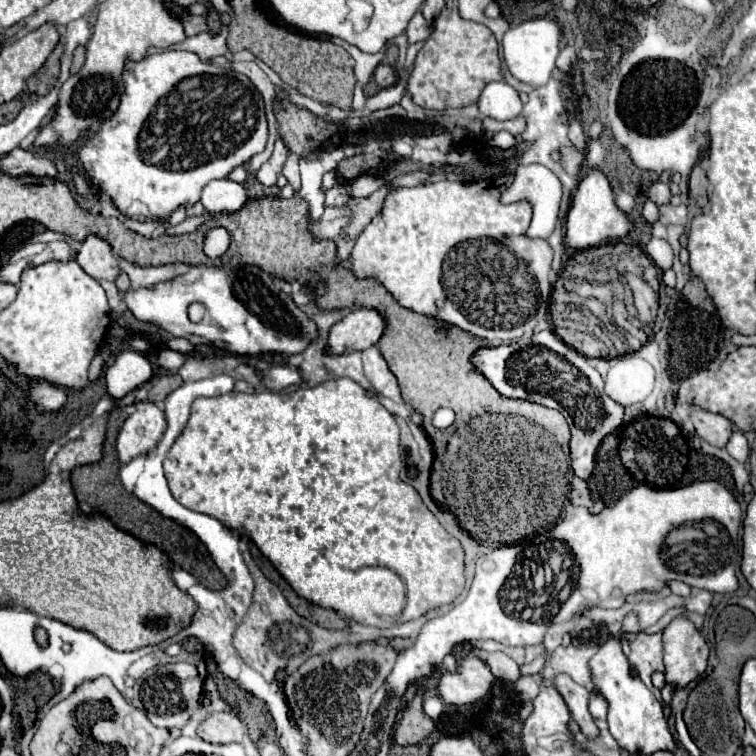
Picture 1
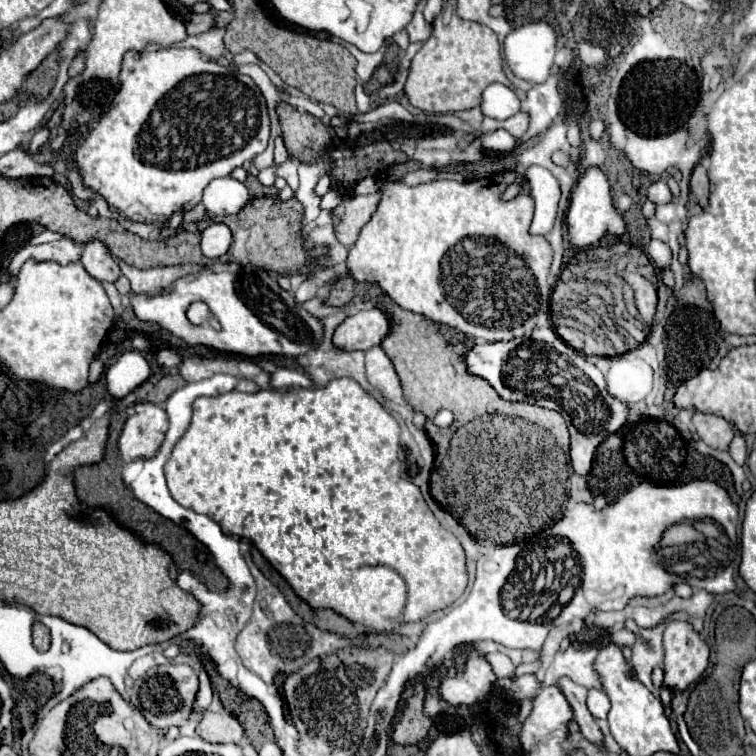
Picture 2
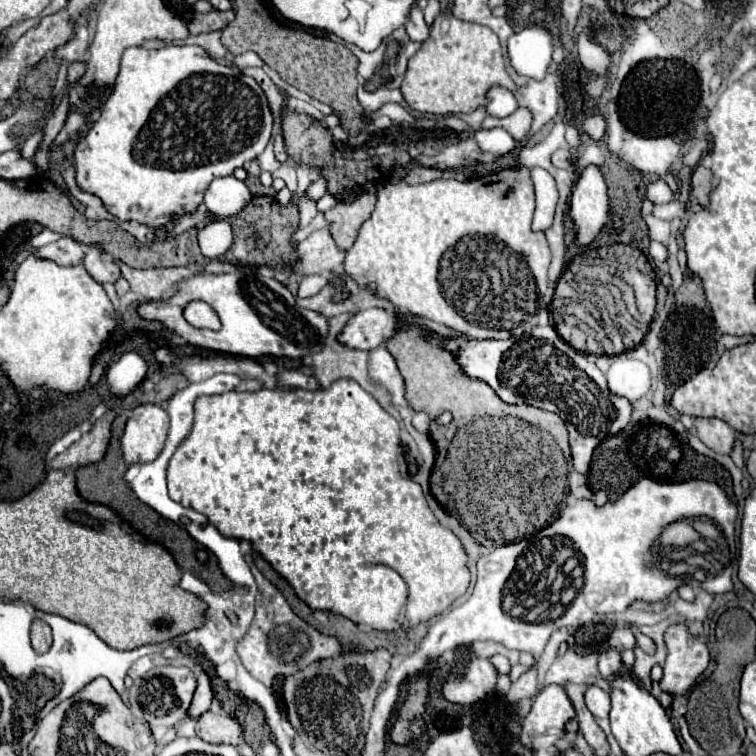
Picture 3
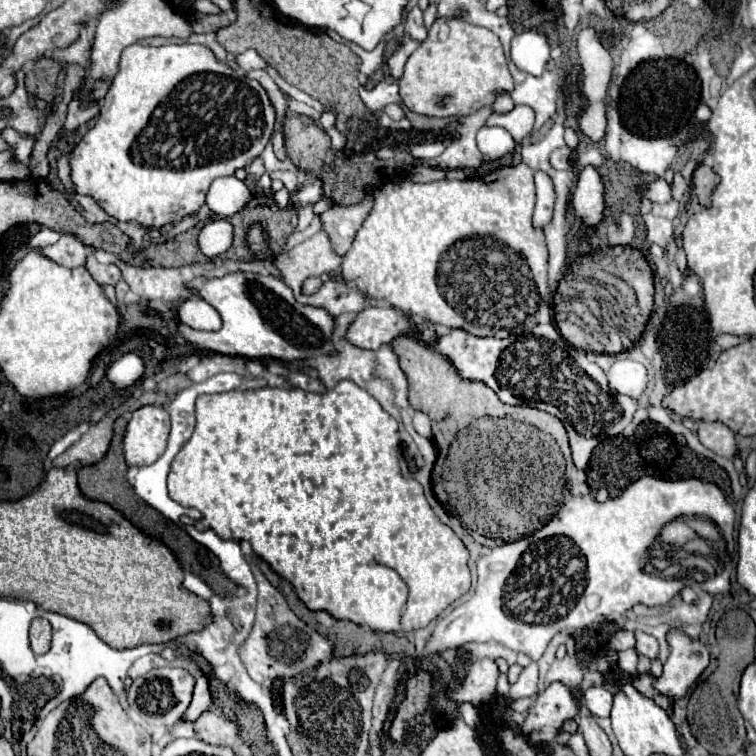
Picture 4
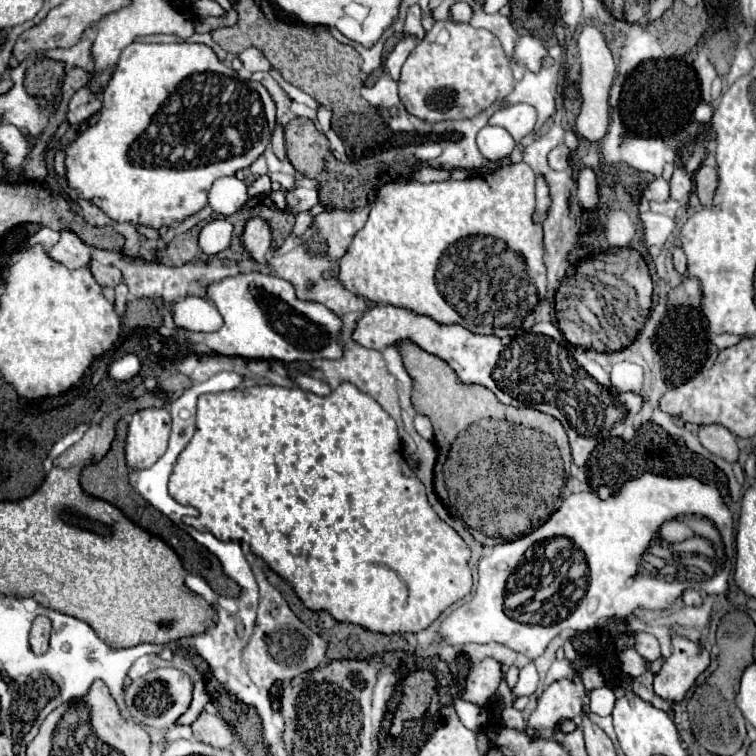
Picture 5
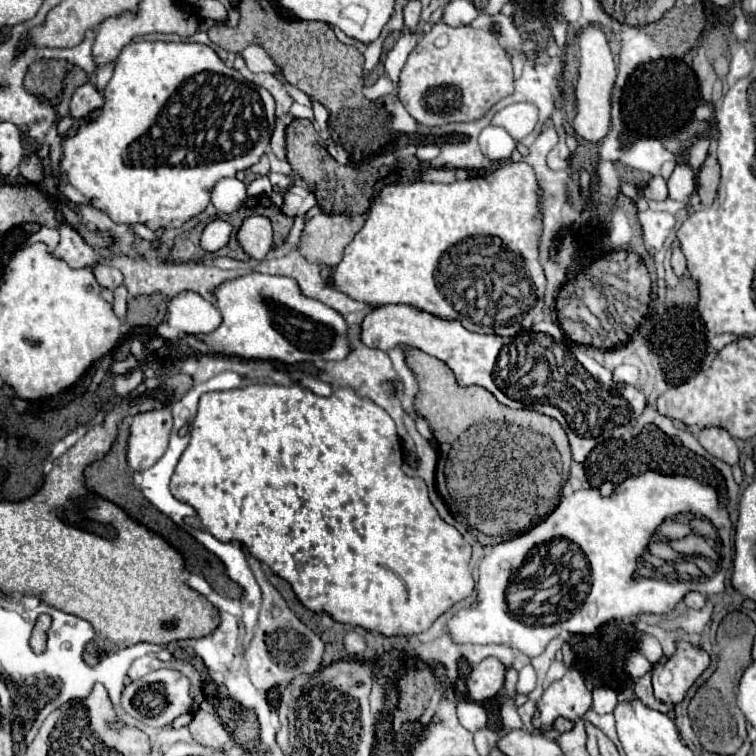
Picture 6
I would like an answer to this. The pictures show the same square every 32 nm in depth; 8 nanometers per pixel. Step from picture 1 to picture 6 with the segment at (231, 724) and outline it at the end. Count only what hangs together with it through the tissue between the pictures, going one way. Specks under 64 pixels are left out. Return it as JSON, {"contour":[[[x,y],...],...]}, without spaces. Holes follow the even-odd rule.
{"contour":[[[206,710],[196,712],[196,716],[190,724],[190,732],[196,742],[210,746],[210,748],[216,748],[216,750],[220,750],[226,742],[232,740],[232,734],[224,728],[218,714],[212,714]]]}

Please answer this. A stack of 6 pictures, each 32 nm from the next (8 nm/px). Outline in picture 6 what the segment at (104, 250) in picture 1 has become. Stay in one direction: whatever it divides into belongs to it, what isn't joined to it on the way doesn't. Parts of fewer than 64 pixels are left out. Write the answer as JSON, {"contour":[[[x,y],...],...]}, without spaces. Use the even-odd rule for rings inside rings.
{"contour":[[[94,264],[92,270],[94,270],[94,276],[96,276],[98,284],[104,286],[104,288],[114,290],[122,284],[122,272],[118,268],[112,268],[112,266],[106,266],[106,264]]]}

